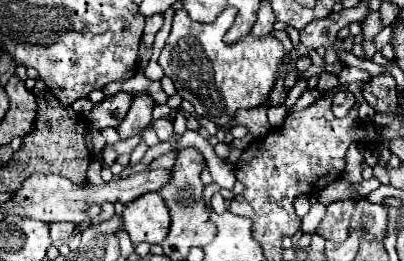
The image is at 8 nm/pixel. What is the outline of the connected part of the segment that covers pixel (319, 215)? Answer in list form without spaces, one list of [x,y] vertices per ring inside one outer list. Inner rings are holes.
[[[316,201],[312,204],[309,213],[302,218],[301,229],[303,233],[306,233],[306,230],[315,230],[315,226],[322,221],[326,213],[326,206],[319,201]]]

